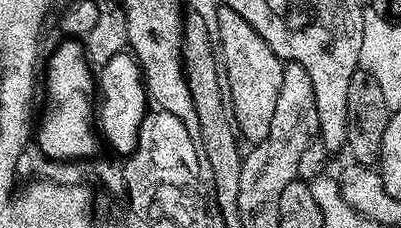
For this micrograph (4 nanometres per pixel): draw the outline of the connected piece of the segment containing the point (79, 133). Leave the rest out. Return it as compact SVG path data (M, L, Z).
M76 38L63 39L55 50L49 53L50 70L47 73L48 106L44 121L44 132L40 133L40 141L44 151L55 156L67 156L80 160L84 152L92 152L96 143L92 140L92 132L88 132L87 90L94 78L85 45Z

